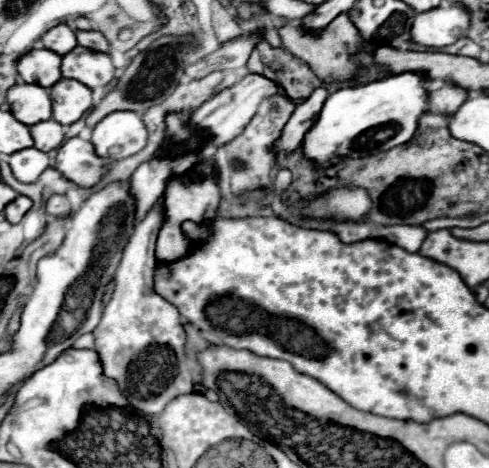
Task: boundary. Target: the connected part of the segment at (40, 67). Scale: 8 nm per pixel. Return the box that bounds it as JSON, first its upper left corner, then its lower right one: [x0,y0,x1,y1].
[18,48,60,88]

